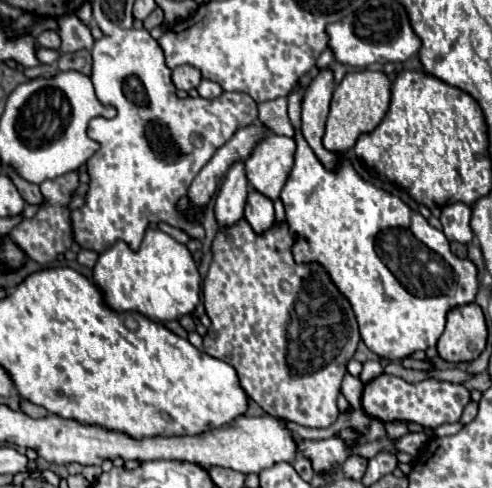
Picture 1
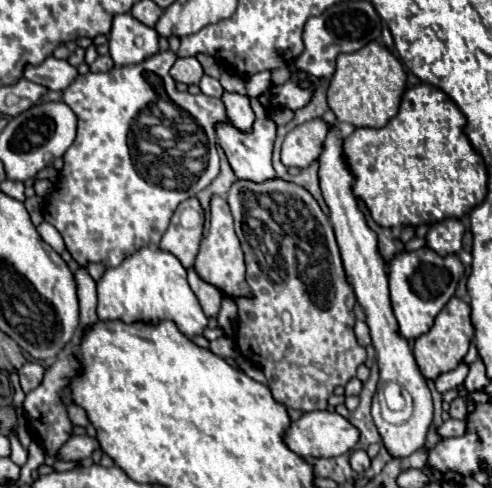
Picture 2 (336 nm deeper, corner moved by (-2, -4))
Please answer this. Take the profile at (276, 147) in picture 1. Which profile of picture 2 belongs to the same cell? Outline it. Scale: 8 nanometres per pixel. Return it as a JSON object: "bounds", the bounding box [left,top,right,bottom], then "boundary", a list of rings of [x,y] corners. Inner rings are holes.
{"bounds":[282,120,328,168],"boundary":[[[310,120],[290,130],[282,142],[282,164],[286,168],[308,168],[322,152],[328,124],[326,120]]]}

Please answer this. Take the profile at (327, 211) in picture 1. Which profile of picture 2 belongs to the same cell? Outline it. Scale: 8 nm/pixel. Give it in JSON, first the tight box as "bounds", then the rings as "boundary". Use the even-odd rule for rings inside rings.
{"bounds":[388,248,464,340],"boundary":[[[420,248],[414,252],[408,250],[396,252],[388,262],[388,282],[390,282],[392,310],[398,320],[398,334],[406,340],[426,334],[434,322],[434,316],[456,294],[462,276],[464,268],[458,254],[440,256],[430,248]]]}

